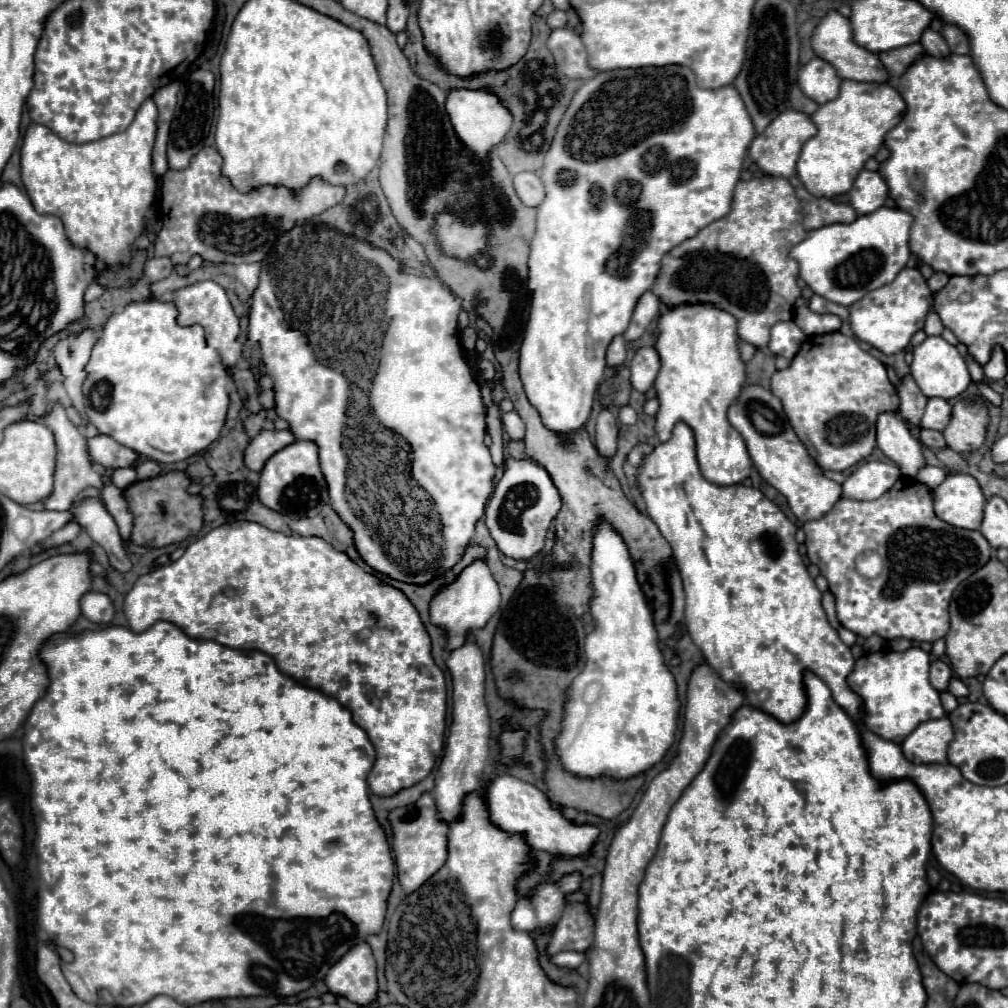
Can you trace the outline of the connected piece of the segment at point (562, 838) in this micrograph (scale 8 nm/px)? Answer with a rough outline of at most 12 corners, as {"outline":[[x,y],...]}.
{"outline":[[507,773],[487,789],[491,821],[533,849],[589,859],[601,835]]}

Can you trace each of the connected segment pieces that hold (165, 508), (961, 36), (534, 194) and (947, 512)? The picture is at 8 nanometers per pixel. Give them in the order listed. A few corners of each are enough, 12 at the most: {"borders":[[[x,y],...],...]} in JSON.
{"borders":[[[173,471],[125,489],[135,545],[199,533],[203,497]],[[945,23],[941,35],[951,53],[969,55],[969,39],[957,25]],[[517,173],[515,191],[527,207],[545,199],[537,173]],[[949,475],[935,515],[979,529],[985,497],[971,475]]]}

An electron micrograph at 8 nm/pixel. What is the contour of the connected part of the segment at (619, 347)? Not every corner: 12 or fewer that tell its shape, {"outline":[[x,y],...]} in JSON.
{"outline":[[621,335],[607,349],[609,367],[623,365],[627,351]]}

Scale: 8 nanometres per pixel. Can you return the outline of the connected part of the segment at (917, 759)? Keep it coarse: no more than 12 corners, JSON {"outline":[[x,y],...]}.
{"outline":[[929,719],[901,743],[911,763],[945,763],[953,729]]}

